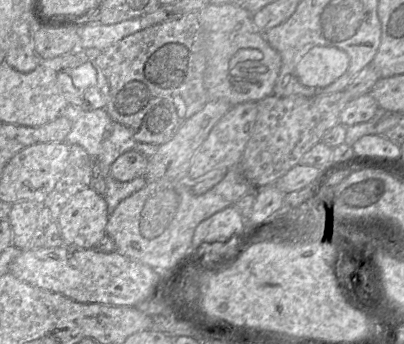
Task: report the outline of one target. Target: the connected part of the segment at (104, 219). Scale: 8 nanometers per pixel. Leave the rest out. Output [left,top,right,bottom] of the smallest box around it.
[56,186,109,248]

